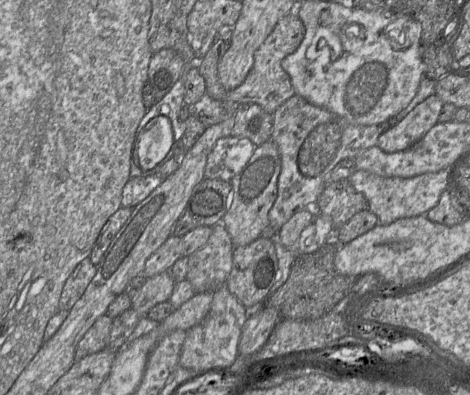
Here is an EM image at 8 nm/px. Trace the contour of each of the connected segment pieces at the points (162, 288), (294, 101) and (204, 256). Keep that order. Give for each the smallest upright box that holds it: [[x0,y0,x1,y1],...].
[[132,272,175,317],[267,94,380,234],[186,223,234,293]]

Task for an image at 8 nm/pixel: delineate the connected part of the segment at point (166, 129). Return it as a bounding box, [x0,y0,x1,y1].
[136,116,173,170]

